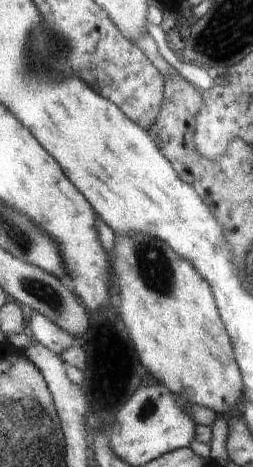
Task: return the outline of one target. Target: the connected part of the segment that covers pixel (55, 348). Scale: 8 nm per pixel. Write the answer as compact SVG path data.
M32 312L26 326L26 332L35 336L35 340L41 342L44 347L54 352L58 357L65 348L74 342L69 333L63 332L40 312Z

